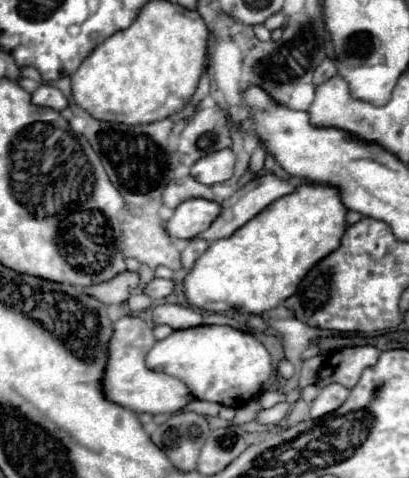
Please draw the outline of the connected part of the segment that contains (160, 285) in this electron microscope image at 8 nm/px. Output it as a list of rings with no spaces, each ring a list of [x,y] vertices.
[[[153,278],[149,282],[149,286],[145,288],[145,294],[149,294],[151,298],[167,298],[171,292],[175,290],[175,282],[173,280],[163,280],[163,278]]]

